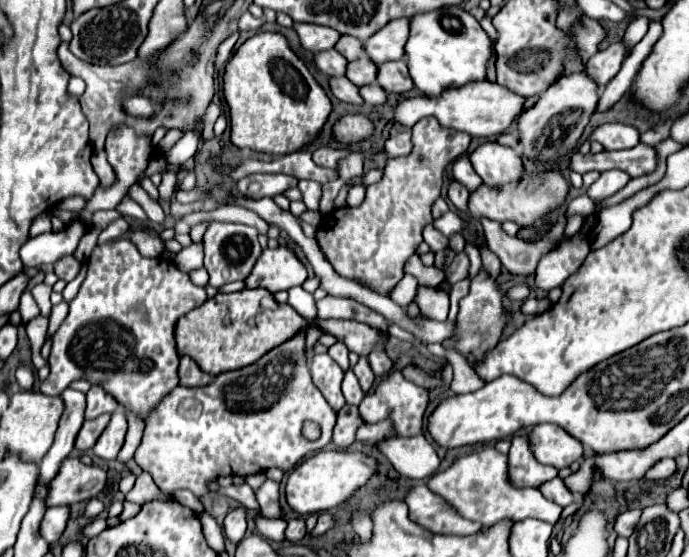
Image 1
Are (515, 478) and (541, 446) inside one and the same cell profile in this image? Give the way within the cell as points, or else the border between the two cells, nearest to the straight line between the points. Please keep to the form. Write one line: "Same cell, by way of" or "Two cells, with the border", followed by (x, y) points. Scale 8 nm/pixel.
Two cells, with the border (527, 435), (530, 450), (533, 452), (534, 458), (538, 460), (540, 464), (546, 466), (553, 466), (554, 468), (557, 468), (559, 470)

